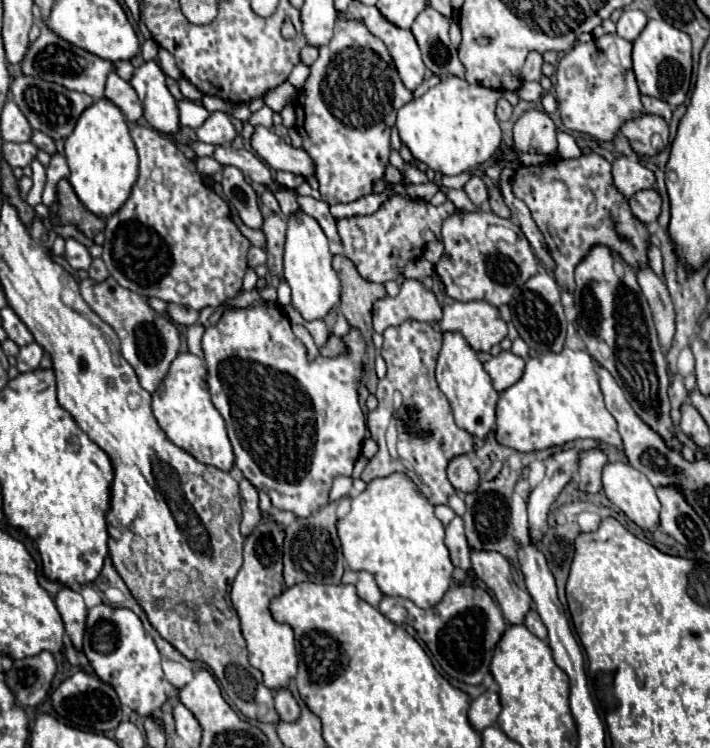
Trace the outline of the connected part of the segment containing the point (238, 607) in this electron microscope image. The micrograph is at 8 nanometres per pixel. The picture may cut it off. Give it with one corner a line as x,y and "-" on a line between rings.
262,514
258,526
244,540
244,564
232,582
230,598
232,606
240,616
242,634
250,652
250,664
264,674
264,684
272,690
288,686
290,678
296,676
298,656
294,648
294,630
290,624
276,622
270,612
272,598
284,592
282,578
282,552
284,552
284,528
270,516

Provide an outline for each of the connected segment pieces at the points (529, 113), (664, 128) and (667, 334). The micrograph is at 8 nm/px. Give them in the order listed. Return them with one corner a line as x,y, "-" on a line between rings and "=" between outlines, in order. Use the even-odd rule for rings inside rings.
526,110
514,124
514,144
520,152
552,154
556,150
552,118
540,110
=
644,114
640,120
630,120
624,124
622,134
640,156
656,156
669,143
669,127
660,116
=
644,268
644,272
638,272
638,284
650,304
658,340
660,340
662,352
666,354
676,334
676,314
674,314
674,304
670,300
668,288
660,278
656,278
656,274
650,268

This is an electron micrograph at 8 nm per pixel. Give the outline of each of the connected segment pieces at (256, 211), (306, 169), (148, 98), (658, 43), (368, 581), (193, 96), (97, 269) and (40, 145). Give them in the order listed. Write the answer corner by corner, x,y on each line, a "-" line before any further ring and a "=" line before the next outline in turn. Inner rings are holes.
224,168
224,180
222,180
224,194
232,208
236,208
242,222
254,230
260,230
264,224
264,216
260,212
258,196
254,188
244,180
244,174
238,168
=
256,126
252,148
274,170
292,172
306,180
316,174
316,164
304,148
294,148
292,144
286,144
280,136
268,132
268,128
264,126
=
144,62
134,70
128,82
142,102
148,124
162,134
174,134
180,128
178,108
166,88
166,76
160,66
156,62
=
650,20
642,30
642,34
634,40
632,60
634,60
634,74
642,94
666,100
672,108
680,106
686,100
692,74
692,44
686,32
672,28
664,20
=
346,572
342,582
354,584
358,588
358,596
372,606
378,606
378,602
382,600
382,592
370,572
=
186,78
178,80
178,86
180,86
180,92
182,92
188,100
192,100
192,102
200,102
200,100
202,100
202,92
200,92
196,86
192,86
=
94,258
92,266
90,266
90,270
88,270
88,276
90,276
94,282
104,282
104,280
110,276
108,270
106,270
106,266
104,266
104,262
102,262
102,258
=
34,130
34,134
32,134
30,142
32,142
38,150
44,150
44,152
48,152
48,154
52,154
52,152
56,150
54,140
52,140
50,136
46,136
46,134
42,134
42,132
38,132
38,130

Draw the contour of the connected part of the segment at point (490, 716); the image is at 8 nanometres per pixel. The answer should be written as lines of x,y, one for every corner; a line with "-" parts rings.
486,690
476,700
472,700
468,710
468,720
474,726
474,730
482,732
488,726
494,726
498,720
498,714
502,710
500,696
494,690

